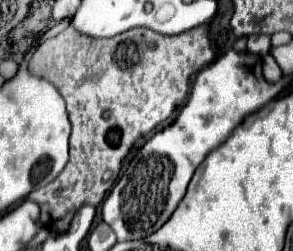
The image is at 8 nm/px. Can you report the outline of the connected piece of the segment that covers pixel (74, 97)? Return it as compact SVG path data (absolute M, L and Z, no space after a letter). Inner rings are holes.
M196 26L194 30L164 36L154 34L154 30L138 28L122 32L114 38L90 38L78 34L74 28L66 28L58 36L46 40L30 60L30 72L34 76L42 76L44 80L52 82L62 98L68 104L68 116L72 122L72 136L70 136L70 160L66 168L60 172L60 180L34 190L28 200L36 204L44 204L44 216L50 218L48 228L66 232L72 220L72 212L76 212L84 204L98 206L104 194L114 186L120 162L132 148L132 144L154 130L160 122L168 120L176 108L180 108L188 96L188 82L190 76L202 70L206 64L214 60L214 50L208 38L208 26ZM110 78L110 112L106 114L106 82Z

